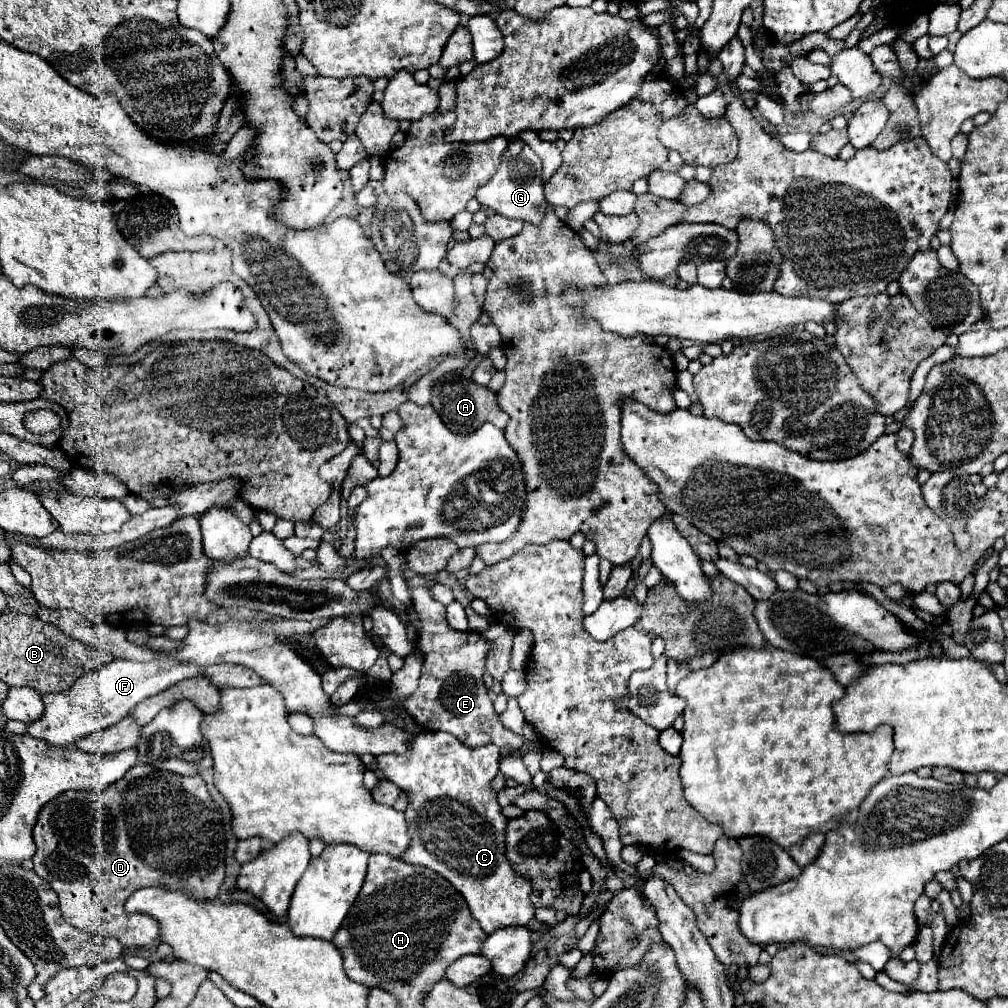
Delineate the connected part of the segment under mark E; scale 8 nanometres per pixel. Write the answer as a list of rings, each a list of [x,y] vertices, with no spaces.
[[[409,586],[409,596],[421,620],[421,650],[427,654],[421,672],[421,700],[413,700],[413,708],[407,708],[409,716],[413,716],[423,730],[449,732],[461,744],[471,748],[495,744],[509,752],[523,750],[527,744],[525,736],[507,730],[499,722],[499,716],[493,710],[493,700],[483,686],[481,672],[489,652],[485,636],[453,630],[447,624],[445,606],[431,598],[429,588]]]

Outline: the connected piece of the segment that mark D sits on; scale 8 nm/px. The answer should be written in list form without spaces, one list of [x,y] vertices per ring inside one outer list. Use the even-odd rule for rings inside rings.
[[[143,764],[133,766],[127,774],[101,792],[67,790],[41,808],[33,828],[33,842],[37,846],[33,870],[57,892],[65,922],[91,936],[111,936],[125,948],[133,948],[153,944],[159,934],[153,918],[127,914],[123,908],[125,900],[145,886],[183,890],[201,900],[217,898],[219,886],[225,878],[225,834],[221,814],[217,812],[201,776],[179,778],[175,774],[151,770],[151,766]]]

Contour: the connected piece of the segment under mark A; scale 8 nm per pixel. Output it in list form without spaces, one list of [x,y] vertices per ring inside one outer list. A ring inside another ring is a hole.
[[[451,374],[451,376],[437,380],[431,388],[431,406],[437,410],[437,414],[445,422],[445,426],[459,434],[469,434],[469,432],[477,430],[485,420],[493,422],[499,428],[505,428],[509,422],[509,416],[499,408],[497,400],[495,400],[495,392],[489,390],[487,386],[475,384],[471,378],[467,378],[463,374]]]

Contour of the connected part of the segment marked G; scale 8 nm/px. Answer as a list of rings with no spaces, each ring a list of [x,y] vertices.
[[[515,138],[509,142],[507,150],[501,156],[501,164],[497,172],[491,176],[491,180],[485,186],[477,190],[477,200],[481,202],[481,206],[487,206],[493,212],[499,212],[501,216],[507,216],[507,218],[525,220],[531,224],[539,224],[543,220],[547,200],[543,194],[541,162],[521,138]]]

